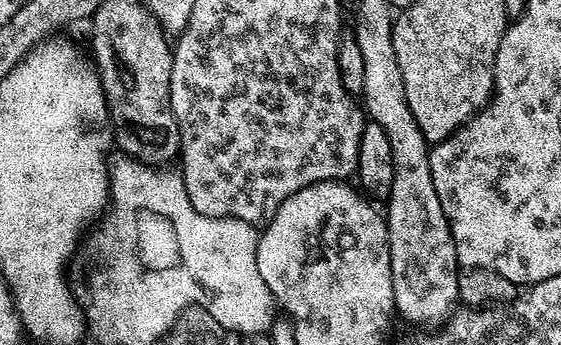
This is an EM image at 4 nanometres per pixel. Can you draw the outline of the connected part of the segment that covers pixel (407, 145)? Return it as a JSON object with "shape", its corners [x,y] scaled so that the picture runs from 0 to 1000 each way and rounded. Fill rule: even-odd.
{"shape":[[[647,84],[647,96],[629,96],[629,104],[643,136],[643,171],[651,171],[651,241],[643,272],[645,313],[651,319],[652,336],[667,359],[676,362],[679,380],[686,380],[686,391],[693,391],[693,426],[701,426],[701,542],[697,545],[697,568],[686,586],[686,603],[690,603],[690,617],[686,606],[686,638],[690,643],[690,713],[697,742],[697,817],[701,820],[704,893],[713,910],[718,904],[733,930],[775,930],[781,919],[784,925],[791,922],[806,899],[807,881],[804,884],[804,878],[818,867],[818,783],[822,771],[811,736],[811,696],[804,678],[800,646],[793,635],[793,612],[786,612],[786,577],[779,577],[779,542],[772,542],[772,496],[765,484],[768,420],[758,403],[750,368],[743,362],[743,345],[736,333],[736,322],[729,310],[729,299],[722,290],[722,241],[715,217],[715,194],[708,183],[701,113],[690,119],[690,107],[683,107],[683,96],[654,96],[654,84]]]}

